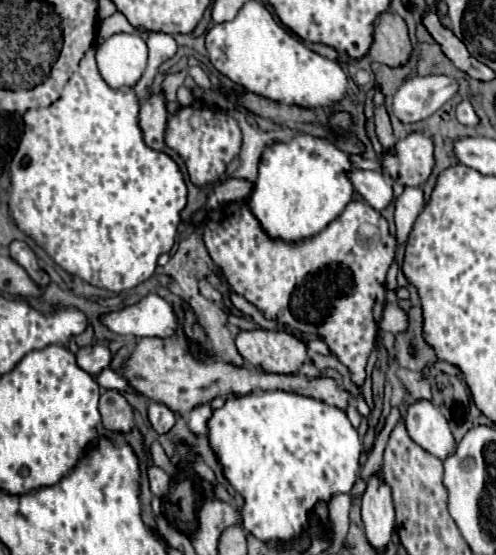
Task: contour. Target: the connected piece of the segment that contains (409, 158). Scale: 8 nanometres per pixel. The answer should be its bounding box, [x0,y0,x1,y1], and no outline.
[380,133,434,185]

